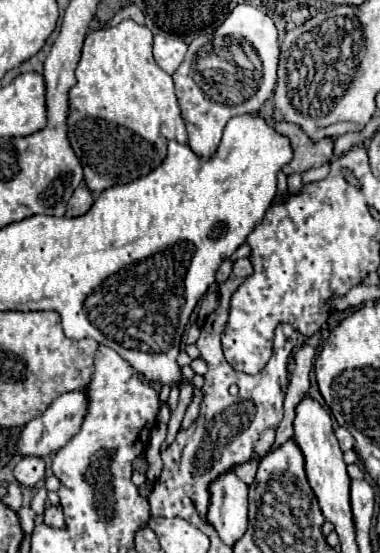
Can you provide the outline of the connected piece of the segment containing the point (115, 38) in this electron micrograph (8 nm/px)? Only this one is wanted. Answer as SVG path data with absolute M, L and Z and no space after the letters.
M124 19L116 27L96 29L86 35L82 59L76 69L78 83L70 89L68 137L82 161L84 181L96 195L108 187L136 181L154 171L166 157L170 139L178 143L188 141L188 131L174 93L172 77L158 67L152 57L152 31L132 19Z

